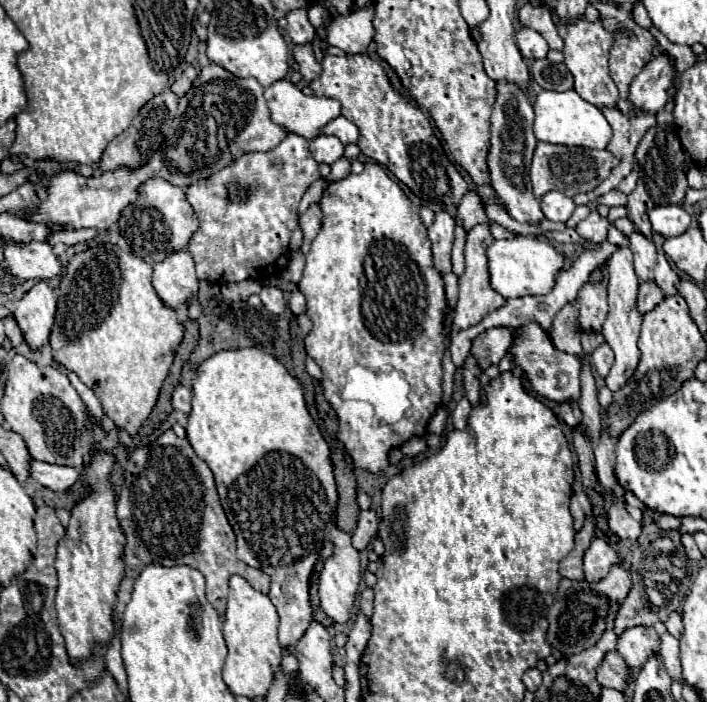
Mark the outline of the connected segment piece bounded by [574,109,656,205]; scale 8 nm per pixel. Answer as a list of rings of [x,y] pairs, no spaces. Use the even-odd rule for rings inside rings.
[[[602,109],[602,113],[608,119],[608,123],[610,123],[610,127],[613,130],[612,141],[608,143],[606,149],[620,163],[612,169],[612,175],[604,183],[600,183],[592,193],[579,193],[575,195],[574,203],[576,205],[586,205],[586,203],[594,201],[594,199],[604,195],[604,193],[616,189],[618,183],[632,171],[634,153],[636,153],[636,147],[638,147],[642,135],[652,125],[656,125],[656,117],[654,115],[646,115],[646,113],[624,115],[618,109]]]

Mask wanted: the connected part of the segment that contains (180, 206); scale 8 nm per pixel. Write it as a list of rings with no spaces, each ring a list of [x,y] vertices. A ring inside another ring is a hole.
[[[164,179],[146,181],[140,187],[138,199],[122,211],[118,225],[120,235],[128,241],[132,251],[150,265],[164,261],[164,257],[168,257],[168,253],[176,253],[176,249],[186,249],[192,233],[200,227],[184,191]]]

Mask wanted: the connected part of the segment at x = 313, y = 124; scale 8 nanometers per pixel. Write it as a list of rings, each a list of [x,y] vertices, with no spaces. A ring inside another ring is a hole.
[[[286,79],[276,81],[274,85],[270,85],[264,91],[264,99],[268,101],[268,109],[270,109],[272,123],[284,127],[288,133],[296,133],[296,135],[302,135],[306,139],[318,137],[320,135],[320,127],[324,127],[330,119],[334,119],[334,117],[340,115],[340,103],[336,99],[306,97],[296,85],[292,85]]]

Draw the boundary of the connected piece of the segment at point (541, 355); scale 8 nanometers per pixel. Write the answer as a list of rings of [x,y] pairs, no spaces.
[[[520,325],[518,329],[512,329],[512,345],[508,353],[512,355],[514,363],[520,367],[524,377],[528,379],[530,387],[544,399],[550,401],[568,401],[580,397],[580,361],[578,357],[556,349],[550,331],[540,329],[540,325]]]

